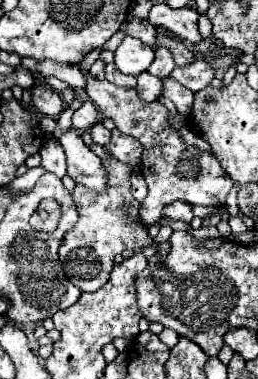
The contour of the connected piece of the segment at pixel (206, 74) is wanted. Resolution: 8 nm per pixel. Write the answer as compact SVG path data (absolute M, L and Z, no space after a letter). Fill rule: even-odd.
M196 58L190 66L174 68L172 78L174 78L176 82L180 82L182 86L186 86L188 90L200 92L202 88L206 88L206 86L214 80L214 72L216 72L216 70L214 70L208 62Z

